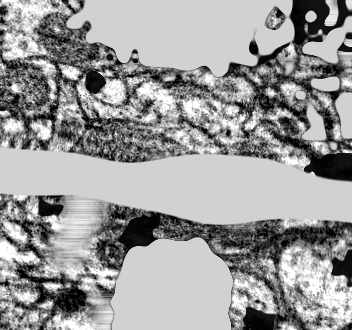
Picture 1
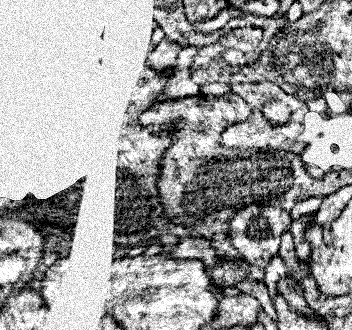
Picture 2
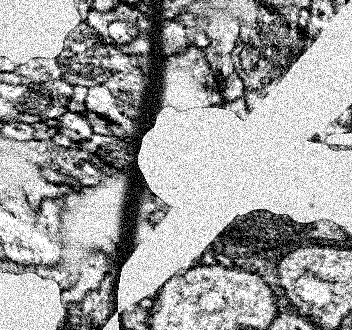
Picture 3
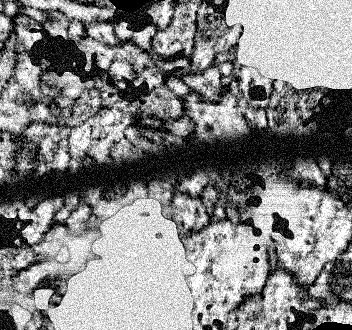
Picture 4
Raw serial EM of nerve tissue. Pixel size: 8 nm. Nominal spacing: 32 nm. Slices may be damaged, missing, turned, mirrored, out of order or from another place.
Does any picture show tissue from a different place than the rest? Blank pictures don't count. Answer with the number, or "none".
none

